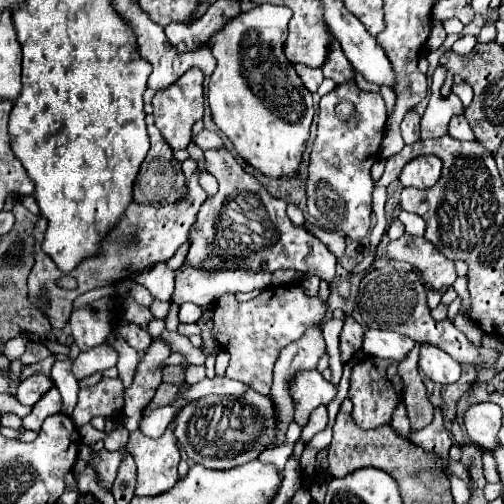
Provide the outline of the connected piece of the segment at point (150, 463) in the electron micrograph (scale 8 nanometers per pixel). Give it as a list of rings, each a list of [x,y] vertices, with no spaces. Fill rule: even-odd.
[[[174,420],[162,434],[162,438],[146,438],[140,430],[130,432],[128,440],[128,452],[134,456],[138,466],[138,484],[136,484],[136,496],[154,496],[170,490],[178,482],[176,466],[180,462],[180,450],[178,440],[174,438]]]

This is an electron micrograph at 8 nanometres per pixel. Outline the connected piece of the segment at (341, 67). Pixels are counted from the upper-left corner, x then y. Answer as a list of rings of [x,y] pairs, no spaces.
[[[330,38],[328,54],[326,54],[326,62],[324,62],[324,66],[322,66],[322,72],[324,72],[324,76],[332,78],[336,84],[354,80],[352,66],[350,66],[350,62],[346,60],[346,56],[342,54],[342,48],[338,46],[338,40],[336,40],[336,38]]]

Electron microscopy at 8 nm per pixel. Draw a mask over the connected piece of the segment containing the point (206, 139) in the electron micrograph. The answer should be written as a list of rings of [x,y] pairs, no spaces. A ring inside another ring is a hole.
[[[202,130],[202,132],[194,138],[194,142],[196,142],[202,150],[222,148],[222,146],[224,146],[224,144],[222,144],[222,138],[220,138],[218,134],[214,134],[214,132],[208,132],[208,130]]]

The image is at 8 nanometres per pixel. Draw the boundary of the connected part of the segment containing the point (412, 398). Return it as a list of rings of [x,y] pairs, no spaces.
[[[416,343],[414,350],[410,350],[410,356],[406,356],[406,360],[400,364],[400,374],[402,374],[402,380],[406,384],[404,404],[406,404],[406,410],[408,410],[411,428],[414,430],[427,426],[428,422],[432,420],[432,410],[434,410],[434,406],[428,400],[426,386],[424,386],[420,374],[418,374],[416,358],[419,356],[419,351],[420,343]]]

